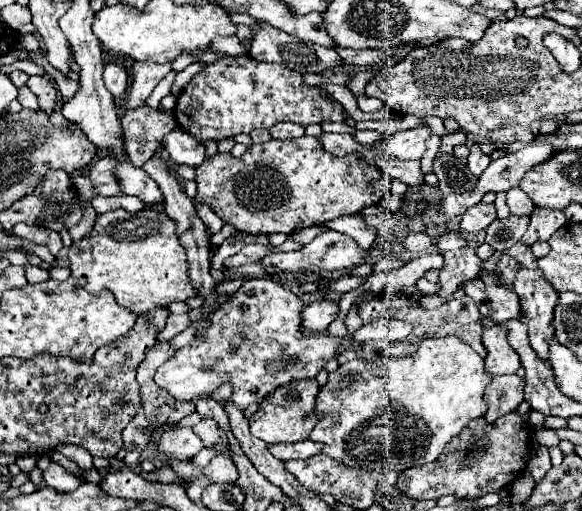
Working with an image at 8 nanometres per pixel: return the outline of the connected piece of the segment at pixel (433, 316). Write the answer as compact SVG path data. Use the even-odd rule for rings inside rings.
M465 295L461 299L451 299L443 303L431 313L421 313L421 317L413 323L413 335L417 335L419 339L457 335L481 357L485 357L487 351L481 345L481 319L483 317L475 307L475 301Z

